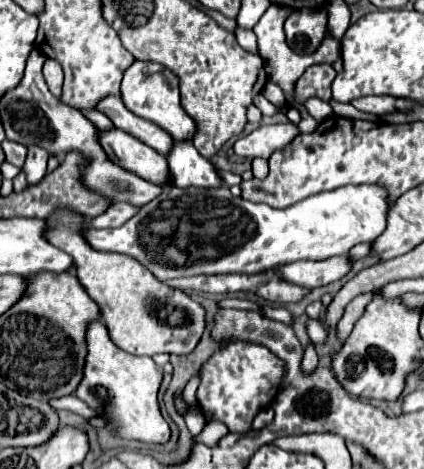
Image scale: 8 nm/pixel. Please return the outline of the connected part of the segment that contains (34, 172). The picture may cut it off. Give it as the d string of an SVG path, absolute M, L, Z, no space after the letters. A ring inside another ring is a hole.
M29 147L29 155L27 161L23 165L23 173L27 175L27 183L39 183L41 177L45 177L45 169L47 169L47 151L41 147Z

